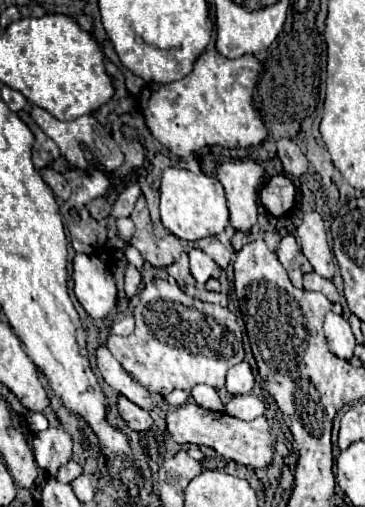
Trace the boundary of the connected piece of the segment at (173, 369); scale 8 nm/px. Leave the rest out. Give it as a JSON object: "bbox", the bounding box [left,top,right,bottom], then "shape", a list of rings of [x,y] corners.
{"bbox":[106,279,244,395],"shape":[[[152,279],[140,291],[140,301],[134,307],[136,329],[128,337],[108,337],[106,347],[118,359],[118,363],[134,375],[134,379],[144,385],[150,393],[168,395],[174,389],[192,389],[198,383],[212,385],[216,389],[224,387],[224,379],[230,367],[244,359],[244,345],[242,345],[242,331],[238,327],[236,315],[222,305],[202,303],[194,297],[174,289],[166,279]]]}

